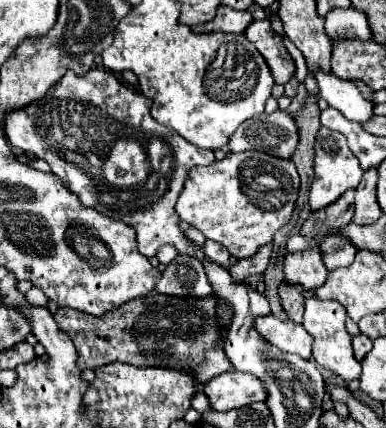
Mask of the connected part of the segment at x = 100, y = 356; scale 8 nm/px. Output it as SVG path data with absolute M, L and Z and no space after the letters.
M151 291L147 297L141 297L139 301L131 301L127 305L121 305L115 309L115 313L107 313L107 317L91 317L87 313L79 313L75 309L59 309L55 315L55 321L63 333L69 335L73 341L79 359L79 369L99 369L103 365L123 361L135 367L161 367L161 369L177 369L187 371L195 377L197 385L205 385L211 377L221 375L225 371L231 371L233 365L225 355L223 339L221 339L221 327L219 327L219 315L217 315L217 297L175 297L175 295L163 295L157 291Z

